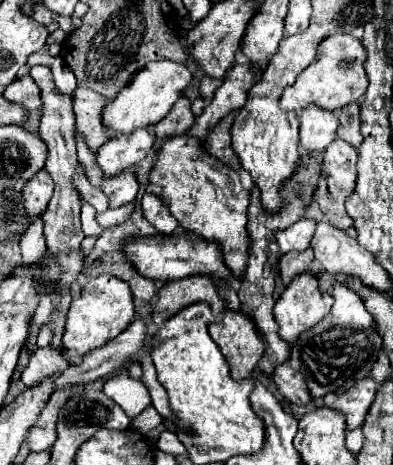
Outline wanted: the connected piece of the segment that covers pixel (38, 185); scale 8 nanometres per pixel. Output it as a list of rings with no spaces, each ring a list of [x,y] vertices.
[[[42,169],[28,181],[28,185],[22,191],[24,191],[24,207],[28,209],[28,215],[36,217],[42,215],[44,209],[48,207],[48,201],[54,191],[54,181],[48,175],[48,171]]]

